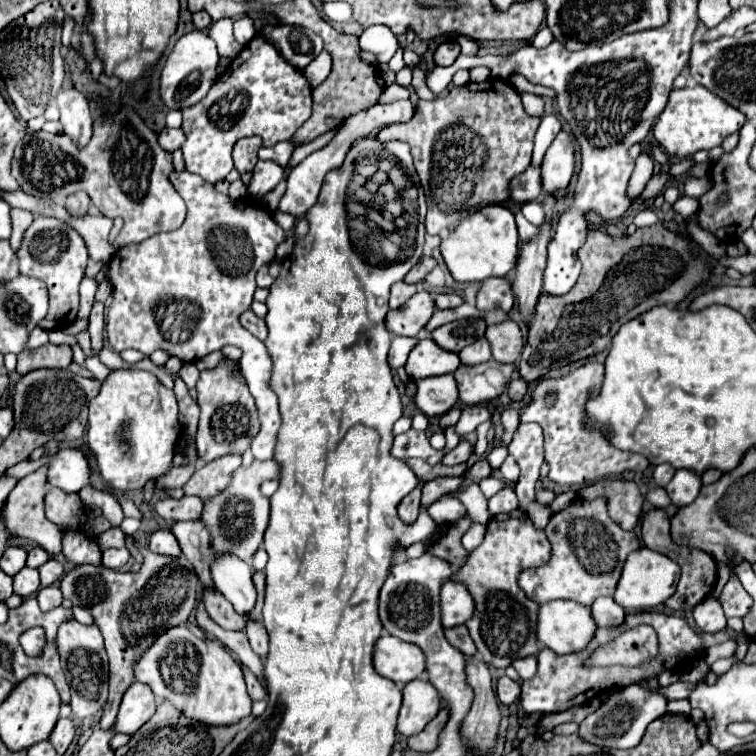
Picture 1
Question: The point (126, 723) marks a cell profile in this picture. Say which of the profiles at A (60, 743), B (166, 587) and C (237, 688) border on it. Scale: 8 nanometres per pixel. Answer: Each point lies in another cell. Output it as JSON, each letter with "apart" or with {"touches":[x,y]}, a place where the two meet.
{"A":"apart","B":{"touches":[120,703]},"C":{"touches":[148,686]}}

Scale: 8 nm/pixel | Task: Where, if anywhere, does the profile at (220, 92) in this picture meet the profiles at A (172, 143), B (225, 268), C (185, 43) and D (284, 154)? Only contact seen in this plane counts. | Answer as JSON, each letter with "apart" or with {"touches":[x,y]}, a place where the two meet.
{"A":{"touches":[184,136]},"B":{"touches":[200,176]},"C":{"touches":[203,96]},"D":{"touches":[275,144]}}

